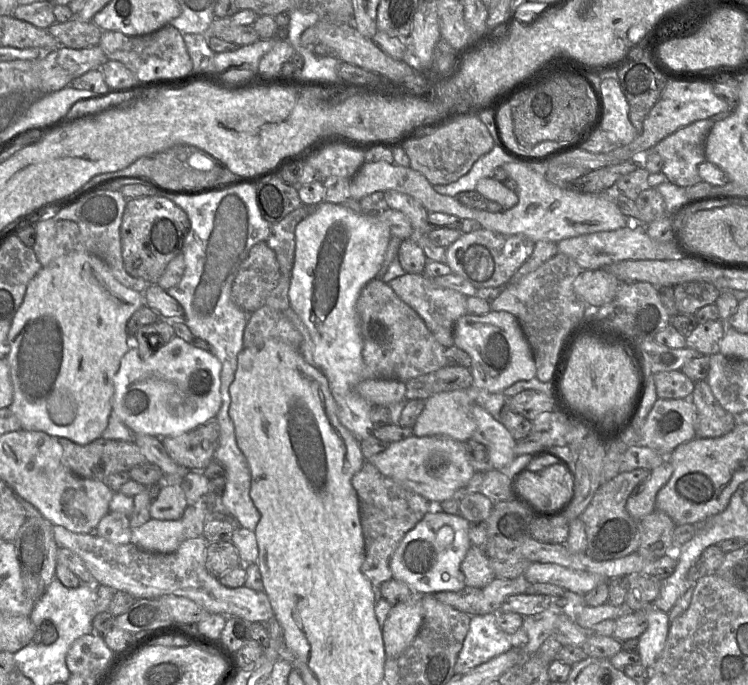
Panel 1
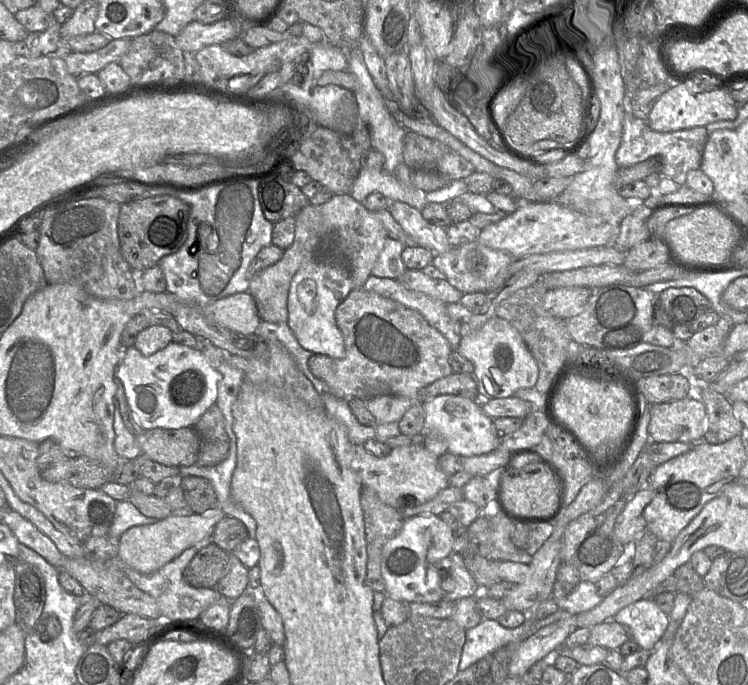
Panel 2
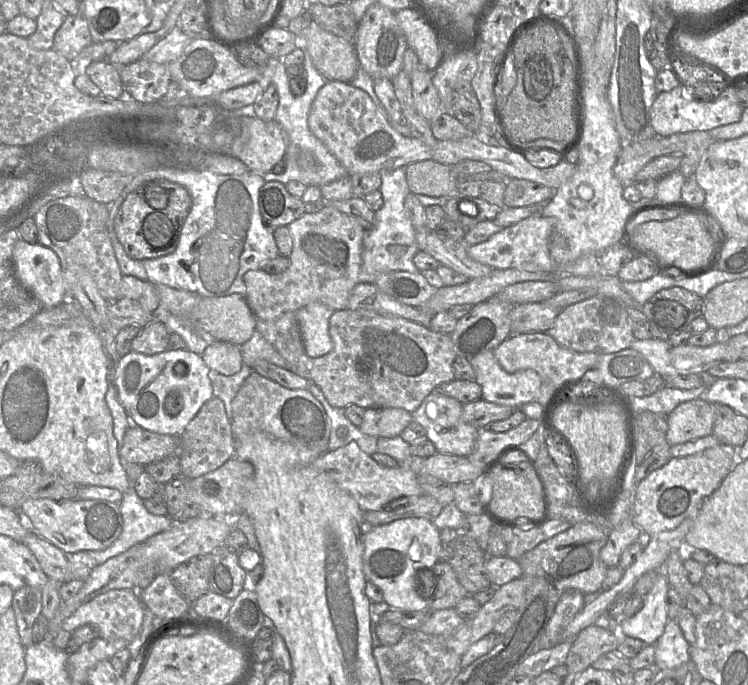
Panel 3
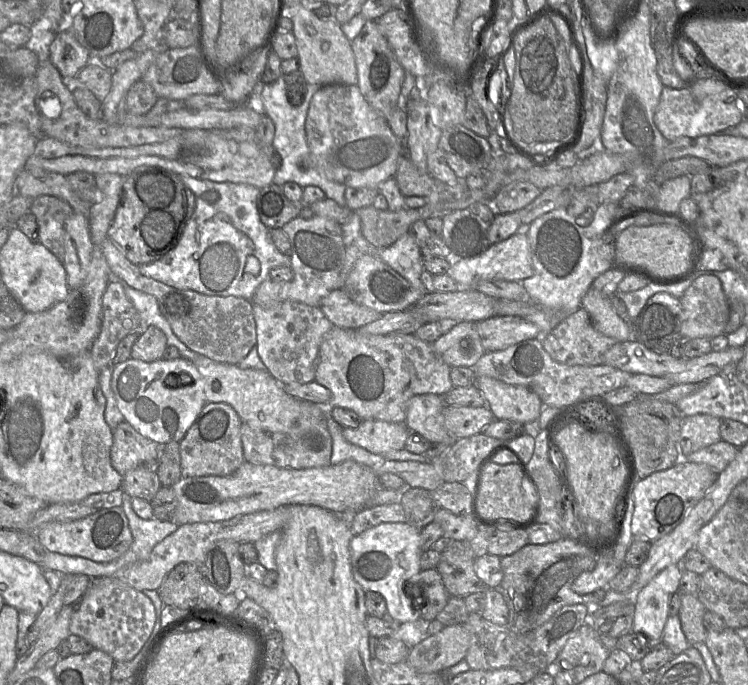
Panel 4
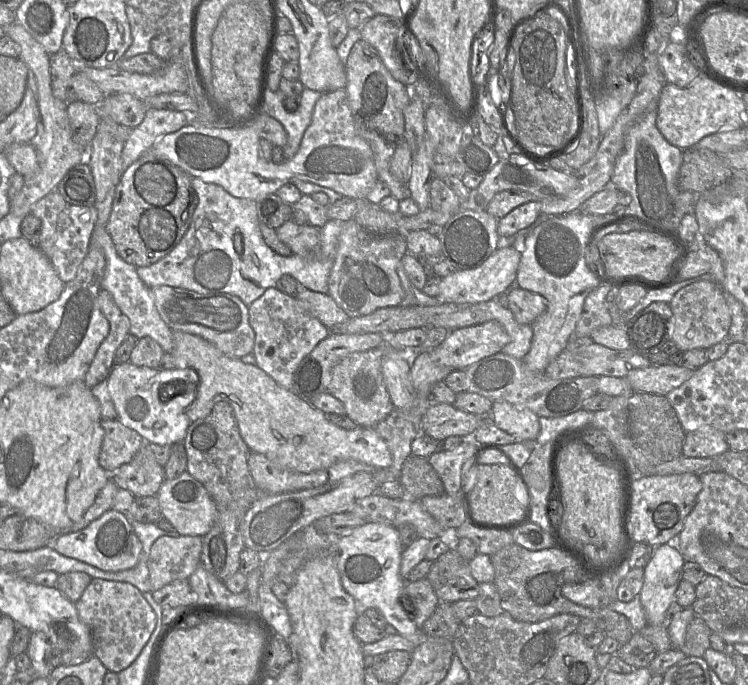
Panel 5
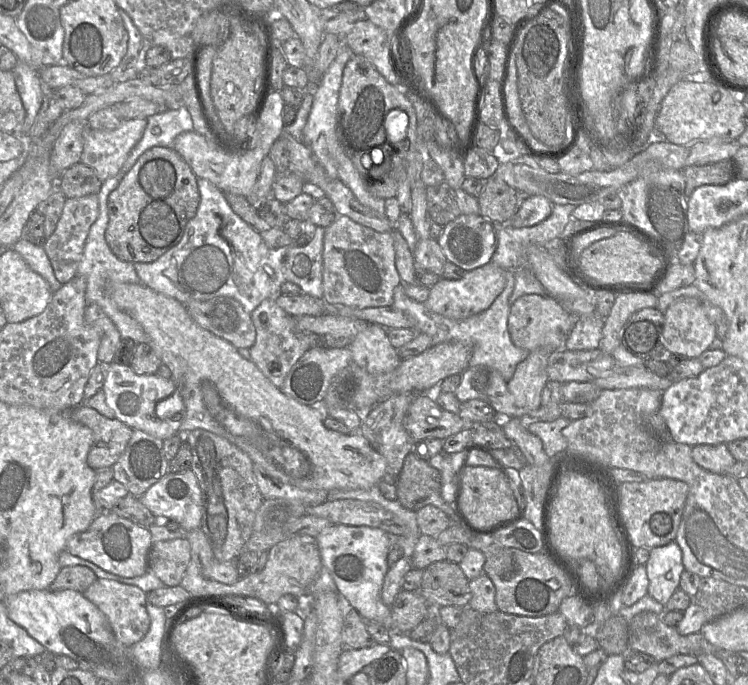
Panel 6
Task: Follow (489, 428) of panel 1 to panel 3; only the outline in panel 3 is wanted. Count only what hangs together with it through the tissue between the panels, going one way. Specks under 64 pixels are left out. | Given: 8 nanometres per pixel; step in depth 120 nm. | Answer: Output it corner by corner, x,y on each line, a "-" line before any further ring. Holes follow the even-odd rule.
431,393
423,400
419,408
412,413
412,420
425,429
426,438
433,443
437,452
468,457
476,448
476,439
479,429
463,421
462,408
463,404
452,397
444,396
440,393

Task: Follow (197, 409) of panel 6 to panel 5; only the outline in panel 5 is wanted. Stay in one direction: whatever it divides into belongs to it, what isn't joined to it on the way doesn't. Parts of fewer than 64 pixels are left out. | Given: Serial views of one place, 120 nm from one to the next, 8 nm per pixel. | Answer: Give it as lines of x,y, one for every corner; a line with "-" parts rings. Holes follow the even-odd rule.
173,332
174,348
170,352
175,359
175,368
191,368
199,375
197,396
187,411
190,422
203,419
210,414
218,402
228,403
234,413
240,435
250,451
261,453
277,465
297,472
309,473
328,470
339,461
356,460
376,468
389,468
392,455
386,442
373,427
360,427
353,430
340,428
326,418
326,414
310,402
298,397
292,391
279,386
270,376
256,365
245,364
240,359
223,354
212,343
203,338
181,332

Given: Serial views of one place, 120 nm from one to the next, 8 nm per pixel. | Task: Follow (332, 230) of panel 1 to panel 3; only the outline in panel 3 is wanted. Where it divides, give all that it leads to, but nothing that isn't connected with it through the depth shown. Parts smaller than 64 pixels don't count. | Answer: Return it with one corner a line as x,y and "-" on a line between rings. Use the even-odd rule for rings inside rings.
311,302
295,313
307,356
314,359
331,352
329,319
334,310
322,303

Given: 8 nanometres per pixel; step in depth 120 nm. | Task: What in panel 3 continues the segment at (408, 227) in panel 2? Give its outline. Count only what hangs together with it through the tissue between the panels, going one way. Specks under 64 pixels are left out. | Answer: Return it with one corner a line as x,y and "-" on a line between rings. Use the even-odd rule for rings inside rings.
426,225
415,228
415,238
419,250
433,256
444,265
467,278
475,279
488,275
492,269
469,257
464,241
440,238

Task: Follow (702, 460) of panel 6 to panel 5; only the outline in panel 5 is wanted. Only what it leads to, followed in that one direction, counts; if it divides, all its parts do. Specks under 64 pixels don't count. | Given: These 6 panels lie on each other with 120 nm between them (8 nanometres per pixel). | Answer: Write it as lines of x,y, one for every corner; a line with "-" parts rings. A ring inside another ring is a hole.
703,426
685,434
682,454
688,458
708,458
721,455
729,449
723,431

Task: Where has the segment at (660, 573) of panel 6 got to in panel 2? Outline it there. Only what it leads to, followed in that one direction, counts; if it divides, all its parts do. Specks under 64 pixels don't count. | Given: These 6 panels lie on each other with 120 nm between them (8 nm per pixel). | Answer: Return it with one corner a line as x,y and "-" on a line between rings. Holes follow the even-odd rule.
643,598
621,609
613,618
631,630
639,649
651,652
662,640
670,618
652,598

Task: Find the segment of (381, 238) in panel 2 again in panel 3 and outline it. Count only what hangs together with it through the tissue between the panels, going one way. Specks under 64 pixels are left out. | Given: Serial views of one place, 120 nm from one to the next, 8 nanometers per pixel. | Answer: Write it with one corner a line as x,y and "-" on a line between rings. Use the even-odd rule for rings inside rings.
326,206
316,213
304,213
287,227
293,241
287,270
272,275
259,269
243,277
245,299
253,314
262,321
273,321
311,302
322,303
334,311
347,308
350,294
359,283
366,225
333,206

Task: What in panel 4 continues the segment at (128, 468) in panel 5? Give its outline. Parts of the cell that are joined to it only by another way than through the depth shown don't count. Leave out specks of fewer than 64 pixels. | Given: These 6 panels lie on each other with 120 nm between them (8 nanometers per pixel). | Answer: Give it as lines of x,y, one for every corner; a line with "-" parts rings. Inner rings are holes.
138,466
127,472
121,483
123,492
148,502
154,498
161,486
157,473
144,466

